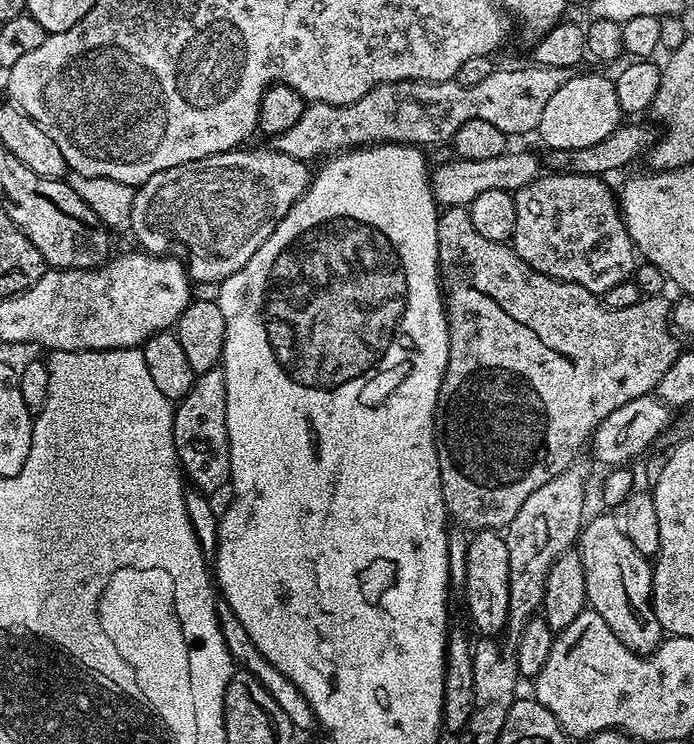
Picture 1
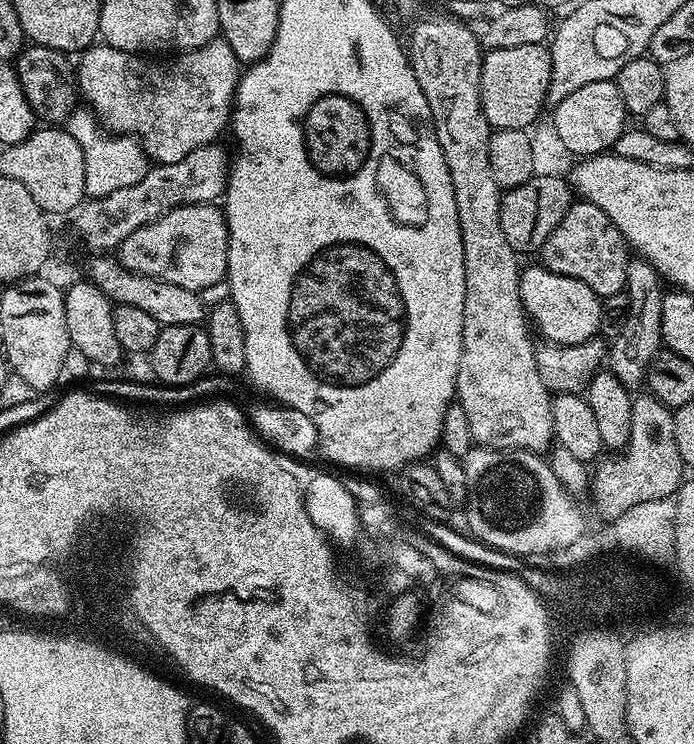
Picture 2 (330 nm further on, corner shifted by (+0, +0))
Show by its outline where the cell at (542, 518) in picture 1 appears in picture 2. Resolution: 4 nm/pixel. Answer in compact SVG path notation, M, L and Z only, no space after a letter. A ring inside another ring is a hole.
M643 258L628 261L628 273L624 287L630 298L630 319L620 333L611 341L606 352L606 364L618 382L630 390L643 385L652 371L652 364L662 351L662 302L666 295L666 284L654 270L654 266Z

